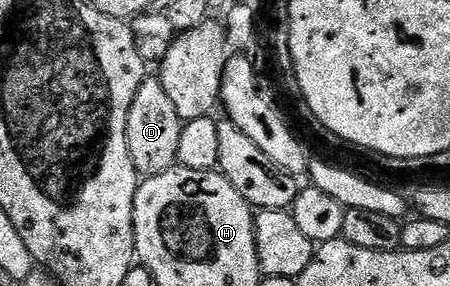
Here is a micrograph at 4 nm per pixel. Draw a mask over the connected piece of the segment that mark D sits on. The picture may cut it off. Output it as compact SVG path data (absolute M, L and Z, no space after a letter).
M148 76L141 83L137 95L133 95L133 107L129 107L129 123L125 127L129 159L133 159L133 167L139 172L140 178L161 175L176 168L179 160L177 146L181 143L184 124L177 115L177 107L173 107L173 99L169 99L169 94L158 76Z

